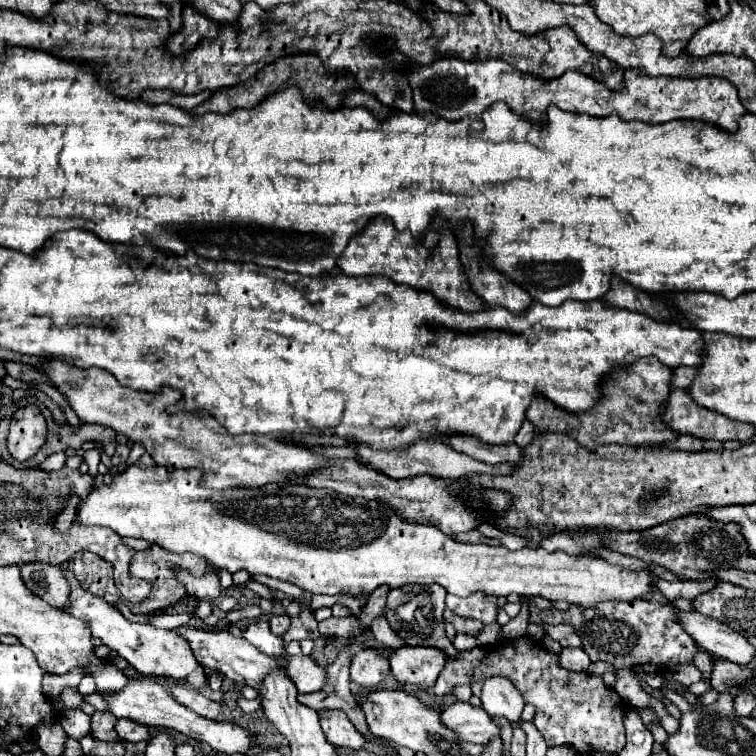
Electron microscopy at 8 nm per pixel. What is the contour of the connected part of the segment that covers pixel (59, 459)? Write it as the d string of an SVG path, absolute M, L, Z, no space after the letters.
M58 452L46 458L38 467L43 471L57 471L64 467L66 459L67 456L64 452Z

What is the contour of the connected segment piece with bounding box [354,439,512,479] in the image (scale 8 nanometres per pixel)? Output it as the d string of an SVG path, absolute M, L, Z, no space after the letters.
M418 439L408 447L408 451L372 451L372 447L354 447L358 459L364 459L364 465L376 467L378 471L384 471L384 475L392 479L404 479L412 475L432 475L432 477L442 477L442 479L460 479L470 473L488 473L488 475L508 475L512 473L512 467L508 463L502 465L486 465L482 461L476 461L464 453L458 453L450 449L448 445L432 439Z

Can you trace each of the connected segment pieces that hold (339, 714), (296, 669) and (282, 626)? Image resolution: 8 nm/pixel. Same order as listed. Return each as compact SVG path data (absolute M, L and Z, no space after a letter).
M320 711L320 725L328 743L334 747L360 749L366 741L344 715L344 711Z
M296 655L290 657L286 663L288 675L292 677L292 681L296 683L300 693L312 693L312 691L320 691L326 683L326 669L318 667L310 657L306 655Z
M274 615L270 619L270 629L276 635L284 635L284 631L288 631L288 627L290 627L290 617L288 615Z

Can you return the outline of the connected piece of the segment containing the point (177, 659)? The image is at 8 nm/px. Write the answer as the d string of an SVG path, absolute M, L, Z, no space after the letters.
M64 570L63 572L71 587L70 603L72 605L70 605L68 613L72 613L78 619L86 621L88 627L92 629L92 635L102 639L102 643L106 647L110 647L114 653L118 653L118 657L126 659L140 675L174 677L174 679L182 679L182 681L190 683L190 685L194 685L196 689L206 687L206 681L208 681L206 669L200 667L200 663L194 661L188 643L180 635L176 635L174 631L156 629L152 625L128 621L116 607L106 603L102 597L90 595L88 591L82 591L71 571Z

